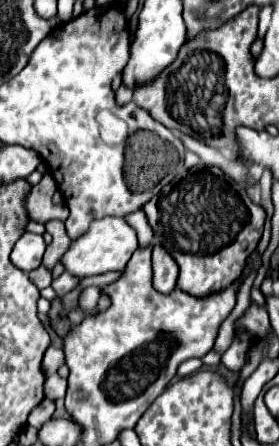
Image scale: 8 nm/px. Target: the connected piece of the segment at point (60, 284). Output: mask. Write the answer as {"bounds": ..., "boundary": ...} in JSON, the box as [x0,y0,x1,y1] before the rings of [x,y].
{"bounds":[51,272,81,297],"boundary":[[[64,272],[52,281],[51,287],[54,289],[58,297],[62,297],[76,288],[80,281],[81,279],[70,275],[68,272]]]}

